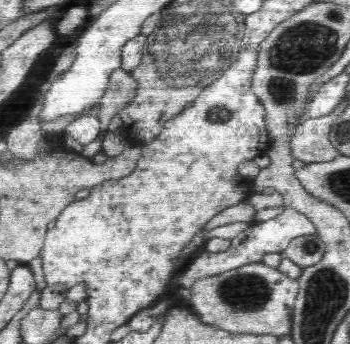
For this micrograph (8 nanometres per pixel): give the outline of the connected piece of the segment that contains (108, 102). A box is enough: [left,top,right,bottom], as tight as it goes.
[96,67,139,140]

